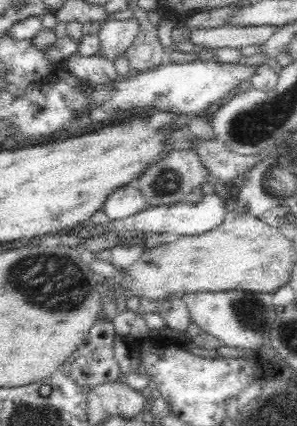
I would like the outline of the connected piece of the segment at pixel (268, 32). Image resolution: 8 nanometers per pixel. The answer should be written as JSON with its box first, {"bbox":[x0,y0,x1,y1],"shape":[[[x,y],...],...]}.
{"bbox":[191,26,281,51],"shape":[[[226,26],[193,29],[191,42],[206,48],[244,48],[256,44],[258,51],[281,26]]]}

